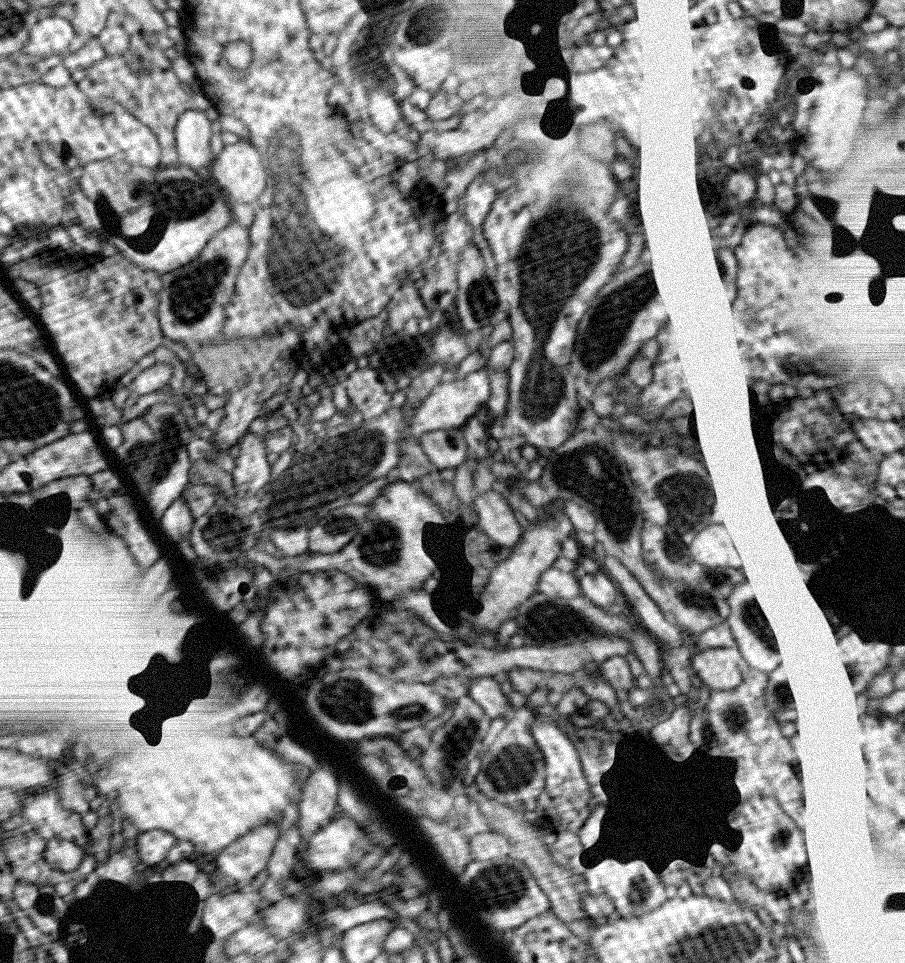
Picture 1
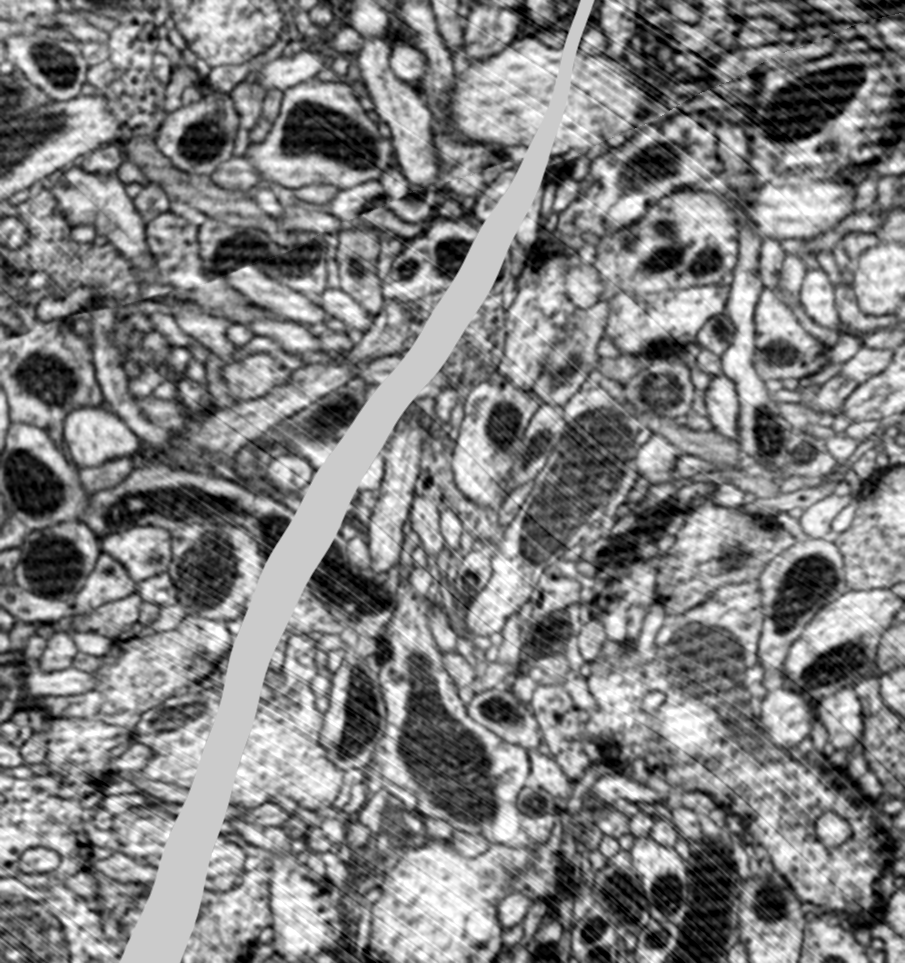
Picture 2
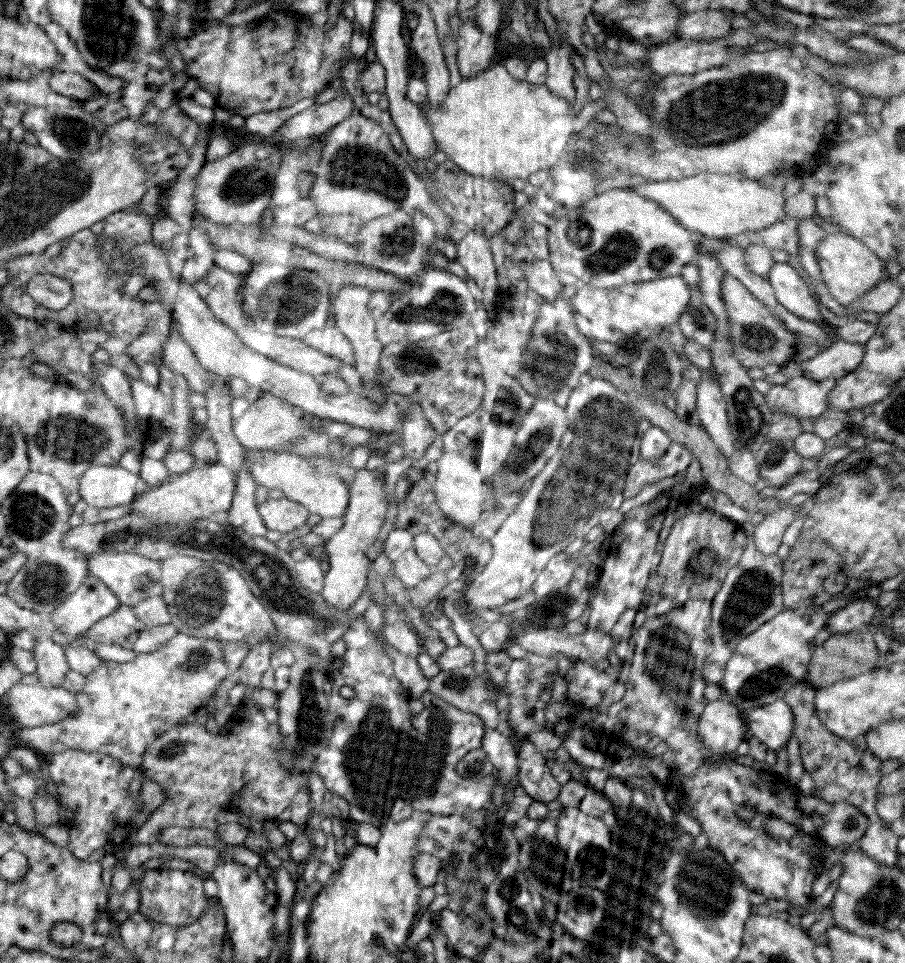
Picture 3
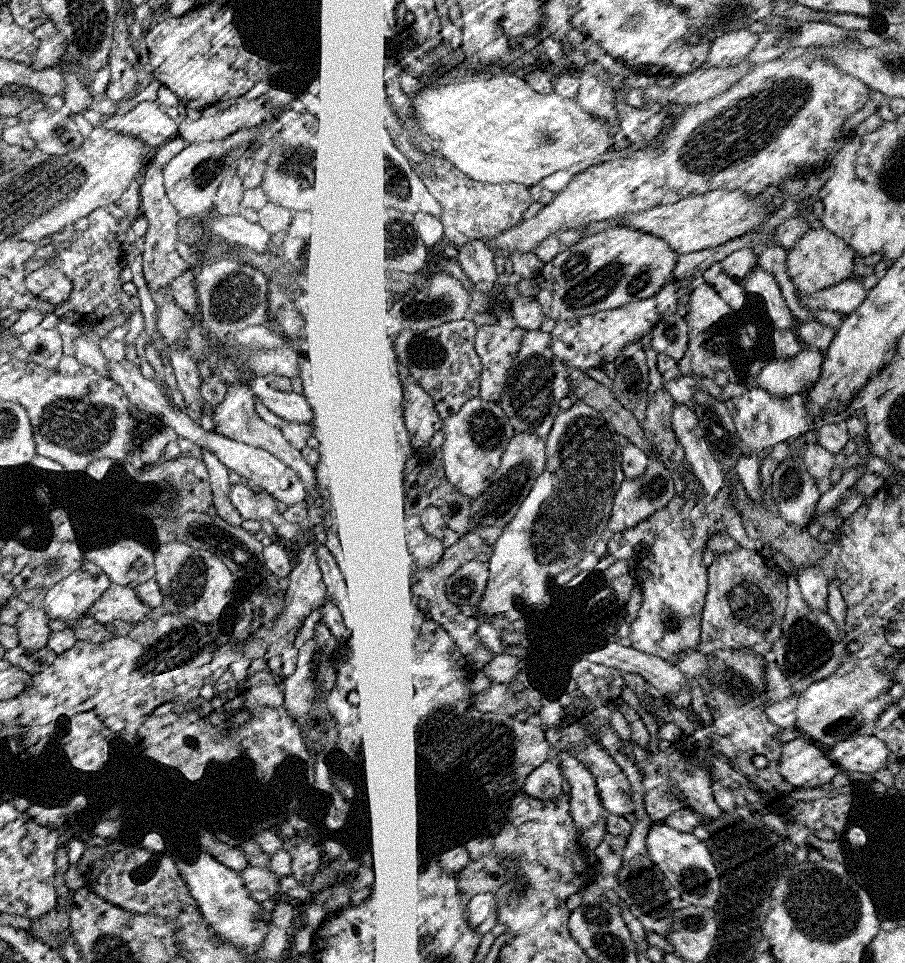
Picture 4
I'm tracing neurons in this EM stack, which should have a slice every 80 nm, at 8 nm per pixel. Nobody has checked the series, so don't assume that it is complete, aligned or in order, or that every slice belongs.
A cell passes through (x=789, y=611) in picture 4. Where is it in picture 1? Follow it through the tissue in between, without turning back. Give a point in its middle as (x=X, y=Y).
(x=193, y=304)

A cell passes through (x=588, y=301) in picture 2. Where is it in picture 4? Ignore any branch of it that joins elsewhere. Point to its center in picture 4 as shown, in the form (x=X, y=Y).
(x=527, y=311)

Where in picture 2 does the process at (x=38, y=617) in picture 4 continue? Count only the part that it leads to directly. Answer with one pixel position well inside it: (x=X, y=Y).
(x=59, y=657)

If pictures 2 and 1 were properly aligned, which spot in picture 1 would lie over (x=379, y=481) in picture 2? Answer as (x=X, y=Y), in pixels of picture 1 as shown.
(x=550, y=574)

